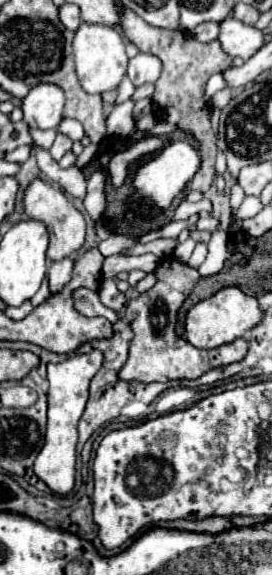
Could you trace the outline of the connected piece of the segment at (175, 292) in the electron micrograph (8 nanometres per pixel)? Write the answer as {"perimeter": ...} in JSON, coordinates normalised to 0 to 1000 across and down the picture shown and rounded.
{"perimeter":[[[607,445],[585,456],[570,480],[577,480],[577,494],[467,529],[460,550],[496,584],[474,602],[474,623],[460,637],[438,643],[445,661],[621,664],[621,661],[658,661],[658,657],[732,657],[783,640],[820,640],[835,633],[857,633],[901,623],[908,595],[893,588],[864,591],[857,598],[820,598],[783,609],[732,609],[643,581],[651,543],[665,529],[680,525],[680,518],[702,511],[724,487],[739,483],[717,466],[658,456],[636,445]]]}

